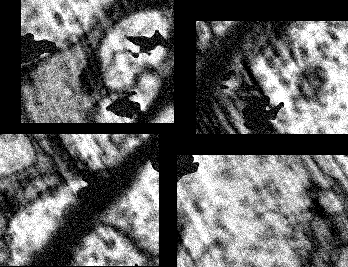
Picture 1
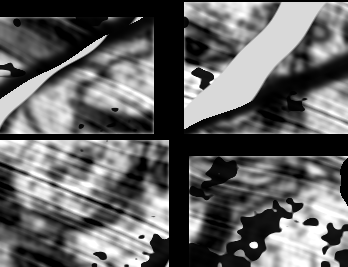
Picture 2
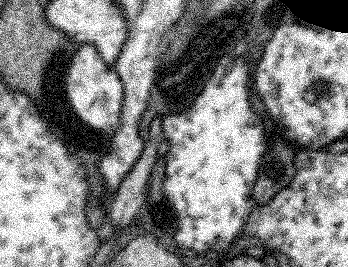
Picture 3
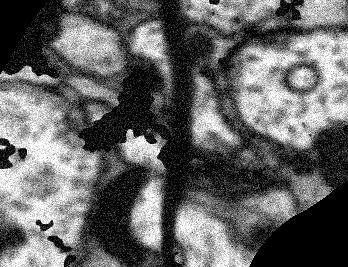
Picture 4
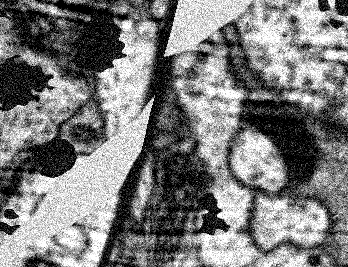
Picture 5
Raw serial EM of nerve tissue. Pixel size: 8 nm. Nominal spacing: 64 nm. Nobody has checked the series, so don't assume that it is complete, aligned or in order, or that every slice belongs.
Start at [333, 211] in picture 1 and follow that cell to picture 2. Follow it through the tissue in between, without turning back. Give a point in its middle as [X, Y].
[312, 170]

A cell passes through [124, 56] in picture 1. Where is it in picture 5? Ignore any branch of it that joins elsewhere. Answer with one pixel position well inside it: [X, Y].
[256, 160]

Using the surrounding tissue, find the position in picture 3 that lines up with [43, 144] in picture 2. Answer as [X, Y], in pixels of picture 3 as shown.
[342, 57]

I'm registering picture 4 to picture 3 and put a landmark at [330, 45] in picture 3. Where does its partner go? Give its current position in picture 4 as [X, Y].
[335, 106]

